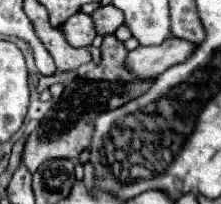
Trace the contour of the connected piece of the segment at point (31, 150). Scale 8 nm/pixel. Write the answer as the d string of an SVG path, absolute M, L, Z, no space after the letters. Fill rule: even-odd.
M104 36L100 50L102 50L102 62L96 66L96 70L90 70L84 78L76 78L74 82L70 82L64 88L56 106L44 116L42 124L36 124L34 132L26 138L24 152L22 152L22 164L28 168L30 174L34 174L40 164L52 158L76 160L80 152L88 148L88 140L90 140L96 116L100 116L106 110L116 110L122 104L134 100L142 92L146 92L146 88L152 84L152 80L142 82L140 78L132 76L124 68L124 58L128 50L114 36Z

